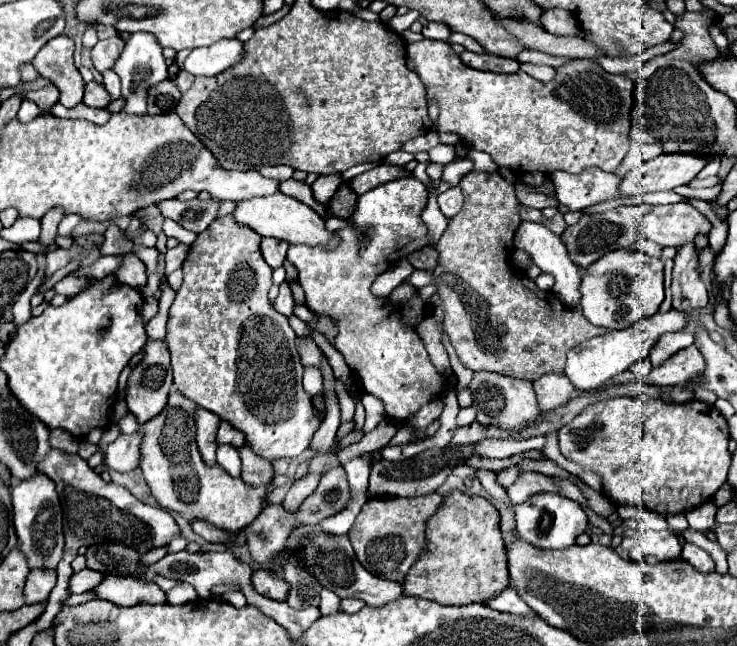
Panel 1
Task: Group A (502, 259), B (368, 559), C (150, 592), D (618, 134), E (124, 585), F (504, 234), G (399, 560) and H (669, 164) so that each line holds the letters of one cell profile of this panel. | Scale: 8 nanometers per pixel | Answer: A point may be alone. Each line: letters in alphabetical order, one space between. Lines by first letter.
A F
B G
C E
D
H

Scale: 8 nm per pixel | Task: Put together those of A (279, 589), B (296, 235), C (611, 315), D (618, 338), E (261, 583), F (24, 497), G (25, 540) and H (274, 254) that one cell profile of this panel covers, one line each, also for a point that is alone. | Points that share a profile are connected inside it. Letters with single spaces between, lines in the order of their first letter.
A E
B
C
D
F G
H

